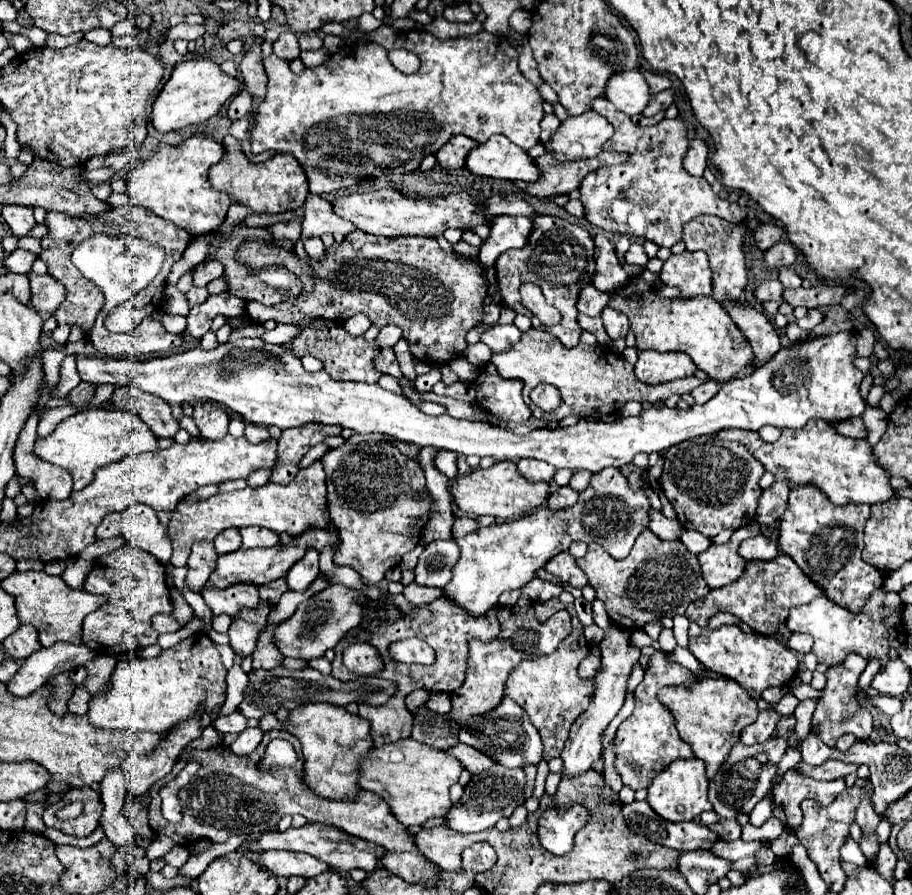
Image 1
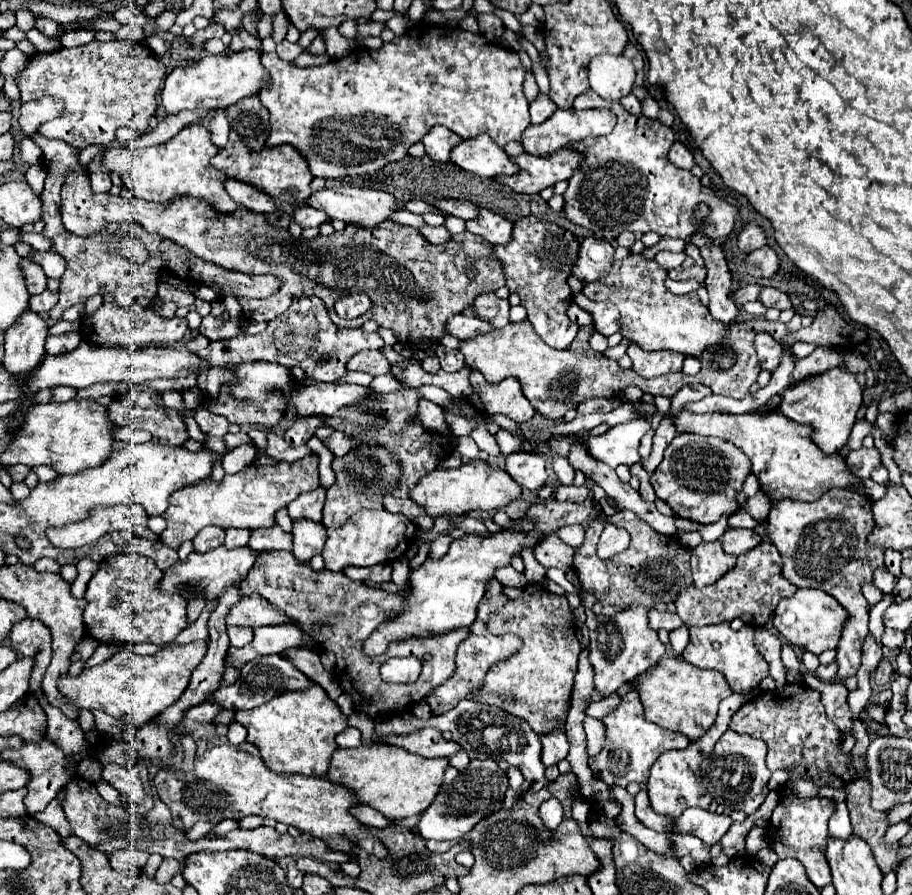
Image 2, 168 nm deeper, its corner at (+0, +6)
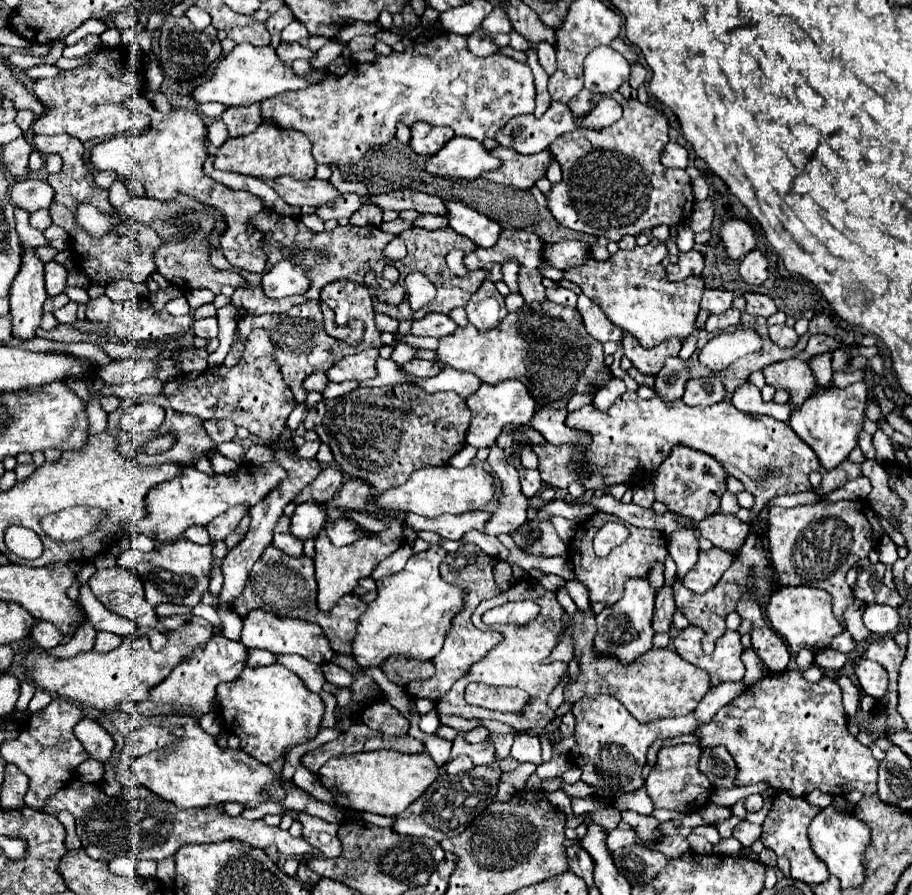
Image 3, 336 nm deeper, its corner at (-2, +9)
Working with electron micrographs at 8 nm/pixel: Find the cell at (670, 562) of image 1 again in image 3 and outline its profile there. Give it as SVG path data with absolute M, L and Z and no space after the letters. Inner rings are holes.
M602 511L594 513L590 519L586 519L584 523L578 525L576 537L568 543L568 557L574 563L574 573L576 573L578 581L584 583L590 591L590 603L592 603L594 613L600 613L604 607L614 605L622 597L626 579L648 577L652 563L664 563L664 559L668 557L664 535L660 535L660 531L654 531L654 529L638 529L638 527L628 527L630 529L628 539L622 545L618 545L616 549L612 549L608 557L604 557L604 559L596 557L594 549L592 549L592 539L594 539L596 531L610 519L612 517Z

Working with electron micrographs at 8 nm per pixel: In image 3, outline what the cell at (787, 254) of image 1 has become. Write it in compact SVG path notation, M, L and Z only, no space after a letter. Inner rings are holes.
M758 249L750 251L740 263L740 275L750 285L764 283L768 279L768 261L766 261L766 257Z

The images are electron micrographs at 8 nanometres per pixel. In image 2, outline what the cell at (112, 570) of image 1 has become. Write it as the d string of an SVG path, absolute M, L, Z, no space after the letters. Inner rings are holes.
M114 554L106 560L100 562L98 572L92 576L92 580L88 582L88 590L86 590L86 600L88 606L84 610L84 624L88 630L88 636L92 636L98 642L104 644L132 644L132 642L152 642L152 644L170 644L186 626L188 626L188 618L186 618L186 600L178 598L178 594L166 594L158 590L158 578L162 576L162 570L156 568L152 558L146 556L138 556L138 554Z

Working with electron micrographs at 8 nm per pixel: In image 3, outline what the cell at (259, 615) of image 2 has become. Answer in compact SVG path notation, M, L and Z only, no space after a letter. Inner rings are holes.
M250 611L244 619L242 619L244 627L242 627L242 643L246 647L260 647L260 649L268 649L272 653L278 655L302 655L304 659L312 661L312 663L328 663L334 657L334 651L330 649L326 637L322 637L322 629L316 623L308 623L302 619L280 619L268 611Z

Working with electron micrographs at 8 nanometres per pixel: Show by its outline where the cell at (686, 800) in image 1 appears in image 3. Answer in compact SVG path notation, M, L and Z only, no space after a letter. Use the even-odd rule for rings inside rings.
M672 745L662 747L658 751L658 761L652 767L650 775L646 777L646 791L654 803L656 809L672 809L680 813L690 813L700 809L710 799L710 783L708 779L698 771L698 759L702 749L698 745Z

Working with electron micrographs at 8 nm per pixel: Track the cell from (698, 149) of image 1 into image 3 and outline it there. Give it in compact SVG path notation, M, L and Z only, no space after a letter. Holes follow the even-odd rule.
M668 143L660 161L662 161L664 167L682 167L682 169L686 169L688 167L688 151L678 143Z

